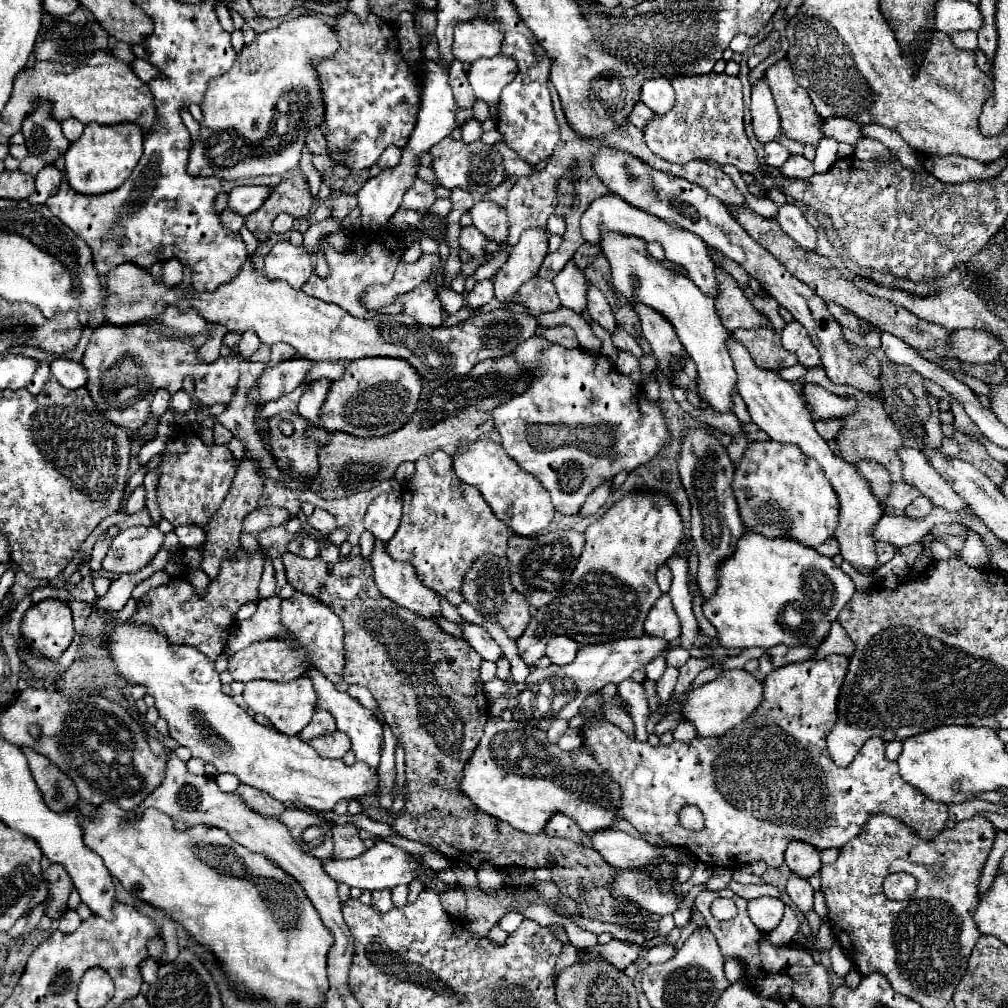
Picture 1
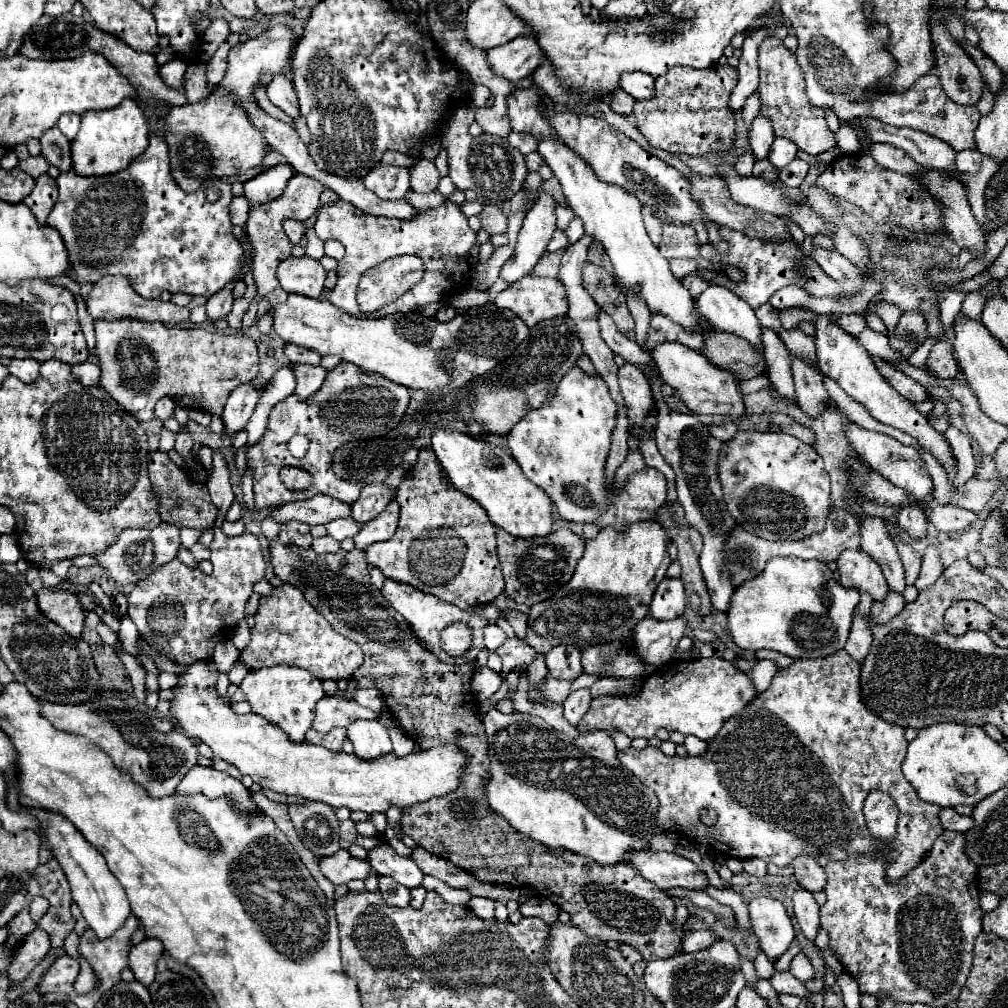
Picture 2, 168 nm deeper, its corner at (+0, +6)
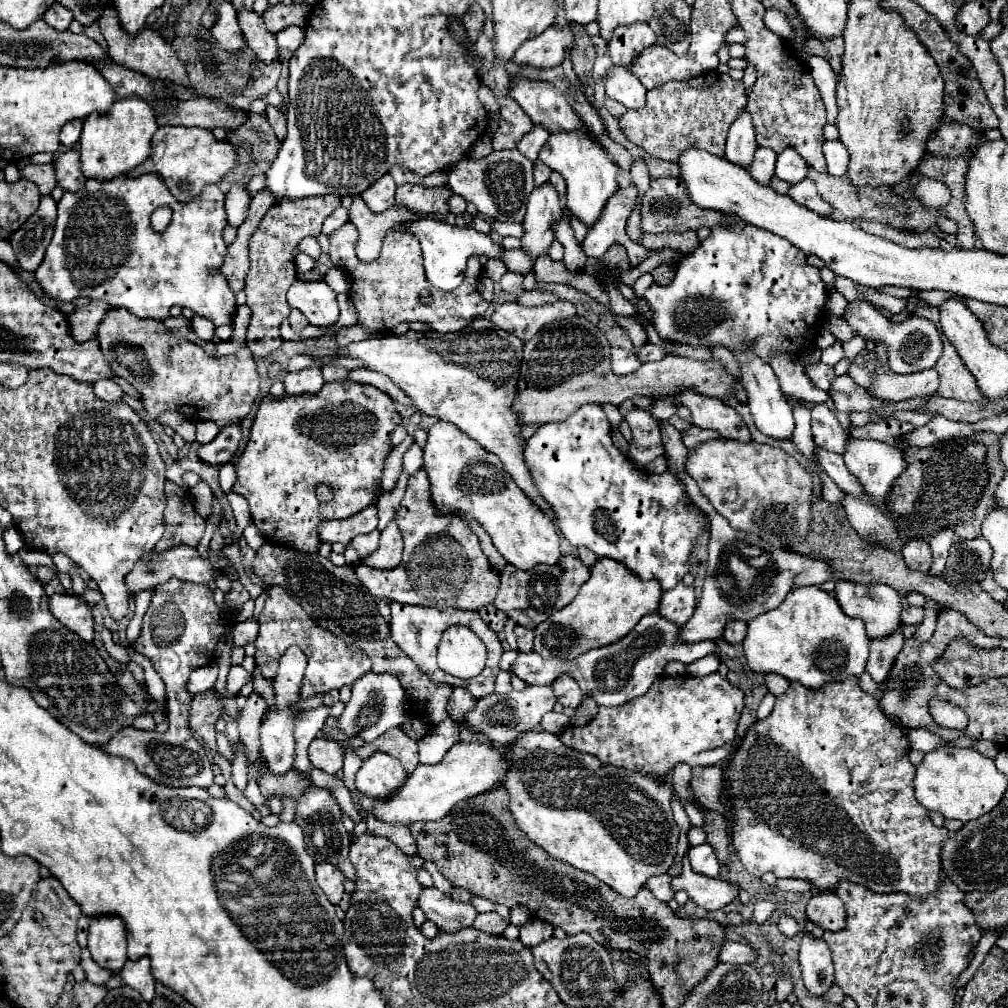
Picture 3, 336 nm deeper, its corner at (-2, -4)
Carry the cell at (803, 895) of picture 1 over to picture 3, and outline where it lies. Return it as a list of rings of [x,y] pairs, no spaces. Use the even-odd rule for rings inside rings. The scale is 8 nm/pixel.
[[[804,932],[798,960],[806,990],[812,996],[824,996],[834,984],[834,964],[826,942],[814,940],[808,932]]]

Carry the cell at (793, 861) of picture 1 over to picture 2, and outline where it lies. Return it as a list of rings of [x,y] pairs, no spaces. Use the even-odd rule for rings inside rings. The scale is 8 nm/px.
[[[802,854],[800,858],[794,858],[792,868],[794,868],[794,878],[802,888],[810,892],[824,890],[826,874],[824,874],[824,868],[814,858],[808,858]]]

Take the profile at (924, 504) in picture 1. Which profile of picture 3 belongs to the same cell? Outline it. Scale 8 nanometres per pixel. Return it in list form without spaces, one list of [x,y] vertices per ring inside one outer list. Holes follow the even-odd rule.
[[[908,540],[902,548],[902,556],[904,556],[906,566],[916,572],[928,572],[932,564],[930,546],[924,540]]]

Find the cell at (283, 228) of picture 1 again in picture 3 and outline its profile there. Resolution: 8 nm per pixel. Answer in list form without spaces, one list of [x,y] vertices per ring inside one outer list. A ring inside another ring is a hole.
[[[304,238],[304,240],[298,244],[298,250],[304,252],[304,254],[308,254],[308,256],[312,256],[314,260],[322,254],[322,250],[320,250],[316,238]]]

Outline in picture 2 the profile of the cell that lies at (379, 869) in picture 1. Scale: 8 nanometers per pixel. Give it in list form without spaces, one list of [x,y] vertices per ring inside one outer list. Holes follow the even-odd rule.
[[[338,850],[328,858],[320,858],[320,870],[332,884],[348,884],[350,880],[366,880],[370,876],[370,862],[354,858],[348,850]]]

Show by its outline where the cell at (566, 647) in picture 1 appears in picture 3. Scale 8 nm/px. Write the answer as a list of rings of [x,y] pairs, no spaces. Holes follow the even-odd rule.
[[[566,674],[560,676],[558,680],[554,680],[554,682],[552,682],[552,688],[554,688],[556,698],[558,698],[558,702],[560,702],[562,706],[578,708],[580,702],[582,702],[582,698],[584,698],[584,694],[582,694],[582,690],[578,688],[576,680],[574,680],[574,678],[568,678]]]

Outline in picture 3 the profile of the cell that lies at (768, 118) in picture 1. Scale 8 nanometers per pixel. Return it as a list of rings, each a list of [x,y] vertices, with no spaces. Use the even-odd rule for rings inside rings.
[[[758,148],[750,166],[750,176],[762,186],[770,186],[770,180],[774,178],[774,164],[776,154],[770,152],[770,148]]]

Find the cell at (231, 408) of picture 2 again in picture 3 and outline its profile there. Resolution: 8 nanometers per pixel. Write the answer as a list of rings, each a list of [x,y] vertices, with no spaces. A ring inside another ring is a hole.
[[[240,424],[224,426],[210,444],[198,448],[198,458],[210,466],[222,466],[230,462],[240,444],[240,436]]]

